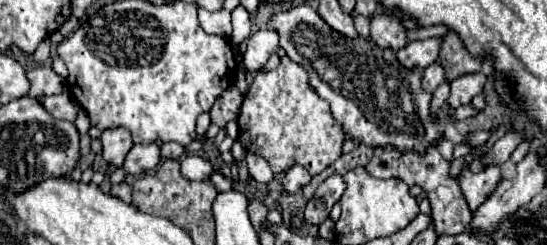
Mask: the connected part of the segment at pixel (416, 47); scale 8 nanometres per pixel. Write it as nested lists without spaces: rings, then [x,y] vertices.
[[[429,38],[429,40],[409,42],[395,56],[409,70],[413,70],[413,68],[425,70],[429,64],[433,64],[437,60],[439,50],[441,50],[441,40],[439,38]]]

